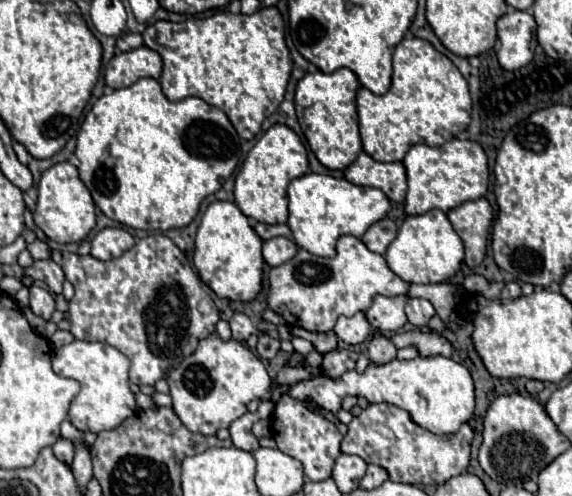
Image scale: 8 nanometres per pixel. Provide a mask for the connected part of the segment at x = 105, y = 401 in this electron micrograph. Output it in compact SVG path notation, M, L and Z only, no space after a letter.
M73 340L53 352L53 370L59 376L75 378L81 384L81 392L69 408L69 420L81 432L103 432L117 428L125 418L137 412L135 396L129 388L129 358L117 348L103 342Z

